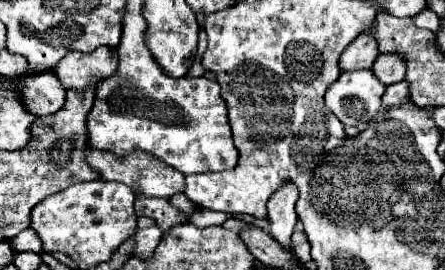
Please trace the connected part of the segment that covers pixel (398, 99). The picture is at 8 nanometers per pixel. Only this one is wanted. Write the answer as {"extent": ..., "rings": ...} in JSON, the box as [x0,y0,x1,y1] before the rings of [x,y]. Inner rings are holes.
{"extent":[382,80,410,110],"rings":[[[406,80],[402,82],[396,82],[396,84],[390,84],[386,88],[386,96],[382,100],[382,110],[388,110],[388,108],[394,108],[394,106],[404,106],[404,104],[410,104],[410,90],[408,90],[408,84]]]}

